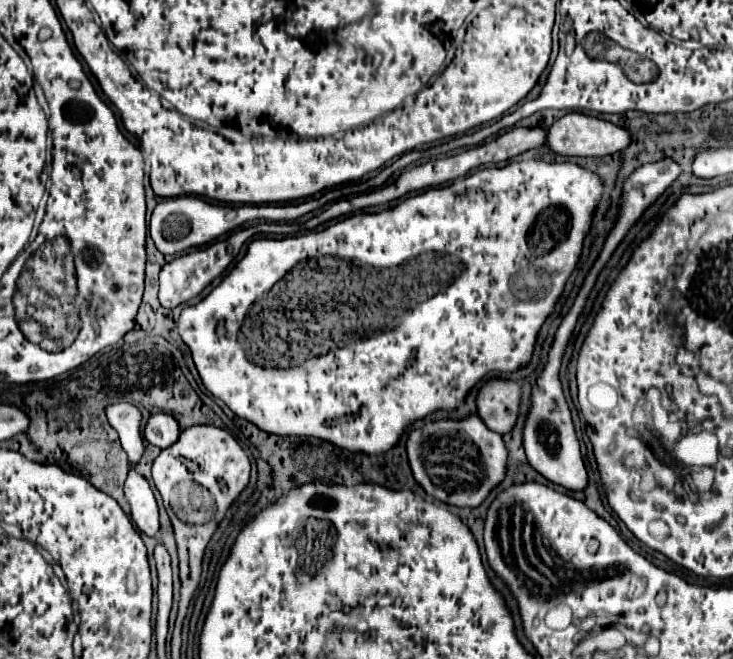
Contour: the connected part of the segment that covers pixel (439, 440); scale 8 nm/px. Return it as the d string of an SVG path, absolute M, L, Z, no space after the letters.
M467 415L465 419L425 419L423 427L409 431L405 449L415 481L427 495L449 505L479 507L487 493L505 477L505 443L477 415Z

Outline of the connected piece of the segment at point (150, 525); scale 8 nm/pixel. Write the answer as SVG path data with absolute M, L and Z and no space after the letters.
M131 471L125 481L125 497L131 507L131 517L135 525L139 527L139 531L143 531L149 537L157 537L159 511L157 511L157 501L149 489L147 479Z

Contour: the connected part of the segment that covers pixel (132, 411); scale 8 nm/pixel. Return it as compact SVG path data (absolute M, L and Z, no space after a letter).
M117 403L107 407L107 419L111 427L119 433L121 445L127 455L143 455L143 433L141 433L141 413L131 403Z

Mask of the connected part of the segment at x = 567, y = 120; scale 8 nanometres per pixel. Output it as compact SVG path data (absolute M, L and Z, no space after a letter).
M567 113L561 119L557 119L549 129L547 129L547 147L563 157L603 157L603 155L613 155L621 149L625 149L631 141L631 135L603 119L595 119L591 115L583 113Z

